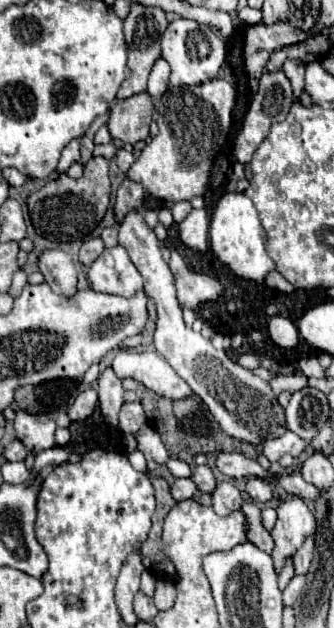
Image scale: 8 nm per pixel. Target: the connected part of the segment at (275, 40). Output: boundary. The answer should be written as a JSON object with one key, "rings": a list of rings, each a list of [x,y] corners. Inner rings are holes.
{"rings":[[[275,22],[271,26],[253,24],[247,27],[243,58],[245,58],[245,68],[249,74],[249,84],[253,94],[258,90],[259,76],[261,76],[271,52],[281,46],[301,42],[309,36],[311,36],[311,32],[299,30],[299,28],[291,26],[289,22]]]}

